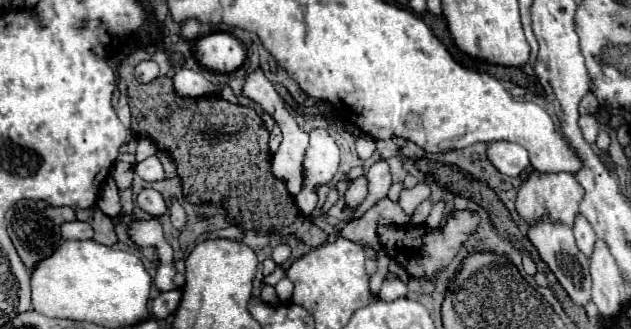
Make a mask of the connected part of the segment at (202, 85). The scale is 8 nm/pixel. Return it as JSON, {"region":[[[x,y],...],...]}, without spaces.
{"region":[[[180,69],[172,81],[176,93],[184,93],[184,97],[202,97],[220,89],[220,85],[206,81],[204,75],[194,73],[190,69]]]}

